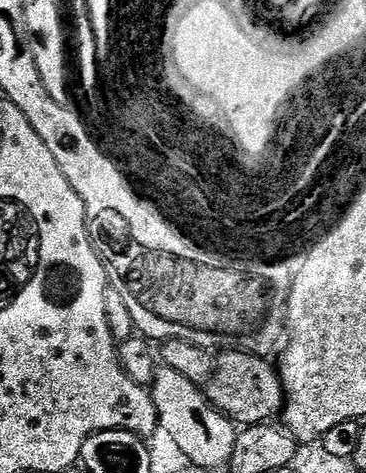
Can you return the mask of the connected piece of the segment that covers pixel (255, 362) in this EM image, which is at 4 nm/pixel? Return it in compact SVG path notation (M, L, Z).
M222 351L212 365L210 380L204 386L208 400L239 426L261 425L283 412L284 394L277 368L265 357L251 353Z

